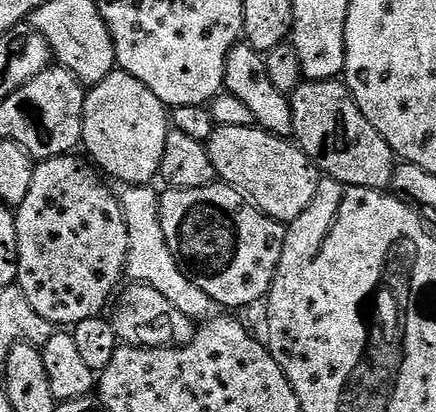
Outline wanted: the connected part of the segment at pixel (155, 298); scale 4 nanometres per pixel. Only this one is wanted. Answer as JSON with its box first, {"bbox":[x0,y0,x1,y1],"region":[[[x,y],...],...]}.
{"bbox":[110,283,196,349],"region":[[[129,283],[115,297],[110,312],[110,321],[117,341],[123,345],[138,346],[144,349],[164,349],[168,346],[185,346],[193,339],[196,331],[193,319],[179,312],[174,304],[144,283]]]}

